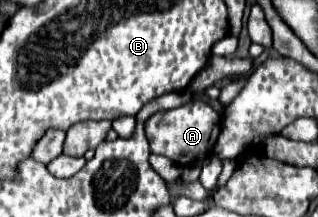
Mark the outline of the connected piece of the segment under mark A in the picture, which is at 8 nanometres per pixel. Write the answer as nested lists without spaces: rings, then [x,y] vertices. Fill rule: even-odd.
[[[190,100],[180,108],[156,112],[146,122],[146,138],[150,142],[152,154],[162,154],[182,166],[188,166],[194,160],[204,160],[208,154],[212,154],[218,136],[220,136],[220,114],[204,100]]]

